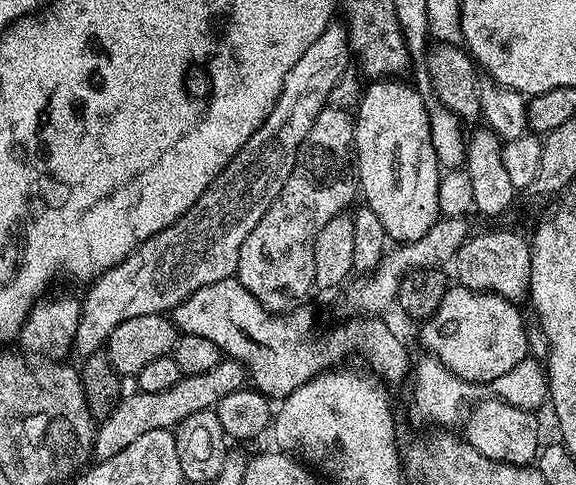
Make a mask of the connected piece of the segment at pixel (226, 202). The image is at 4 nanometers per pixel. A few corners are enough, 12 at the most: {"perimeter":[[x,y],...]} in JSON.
{"perimeter":[[333,22],[177,222],[95,278],[74,355],[230,280],[352,63]]}

